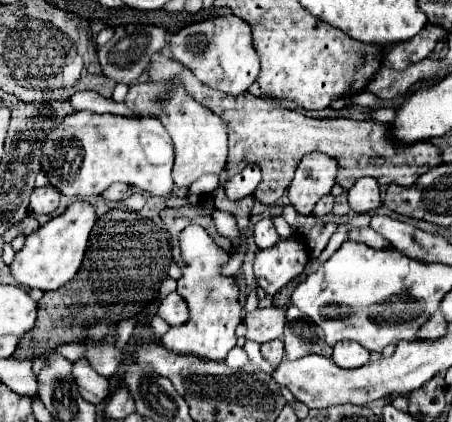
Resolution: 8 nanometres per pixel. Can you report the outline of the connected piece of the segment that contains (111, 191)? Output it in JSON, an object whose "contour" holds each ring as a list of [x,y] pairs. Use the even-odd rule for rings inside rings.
{"contour":[[[112,184],[110,188],[106,188],[106,190],[102,192],[102,196],[104,196],[106,200],[116,202],[116,200],[128,196],[128,190],[130,190],[130,186],[124,186],[124,184]]]}

